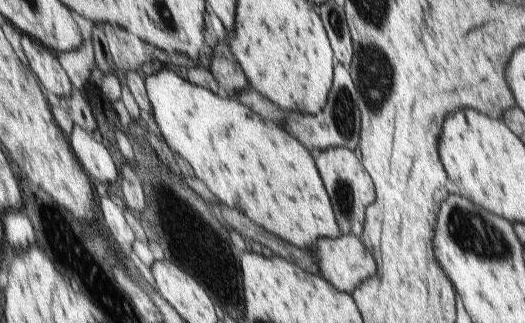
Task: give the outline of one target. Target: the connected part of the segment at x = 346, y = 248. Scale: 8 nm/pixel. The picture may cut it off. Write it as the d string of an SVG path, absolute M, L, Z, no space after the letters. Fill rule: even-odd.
M340 234L339 238L320 238L312 250L318 262L318 273L338 291L351 291L367 277L376 273L372 252L354 234Z

